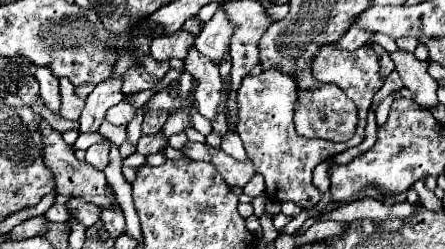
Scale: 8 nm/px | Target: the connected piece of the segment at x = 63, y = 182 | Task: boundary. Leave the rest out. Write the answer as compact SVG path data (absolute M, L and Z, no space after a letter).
M47 120L39 122L39 132L43 136L43 162L45 162L45 166L55 176L57 192L59 194L69 194L69 196L75 196L75 198L85 198L85 202L93 202L99 208L113 208L115 206L115 198L107 192L105 174L99 172L99 170L95 170L87 162L79 162L75 158L75 152L71 150L71 146L65 144L65 140L61 138L61 134L57 130L53 130Z

